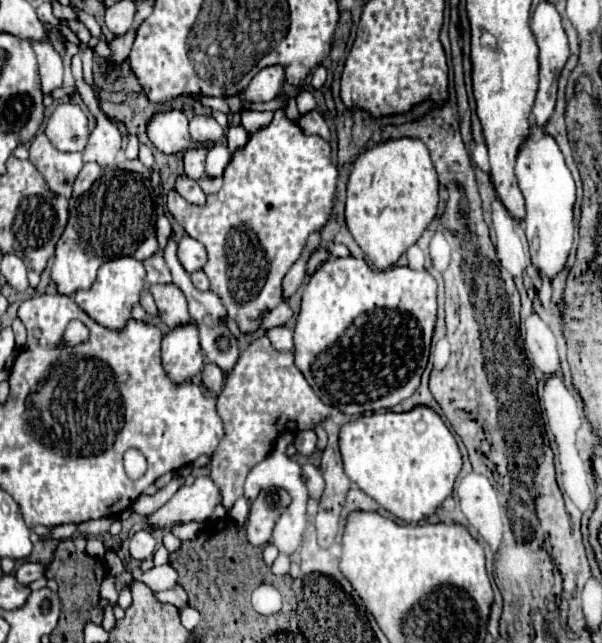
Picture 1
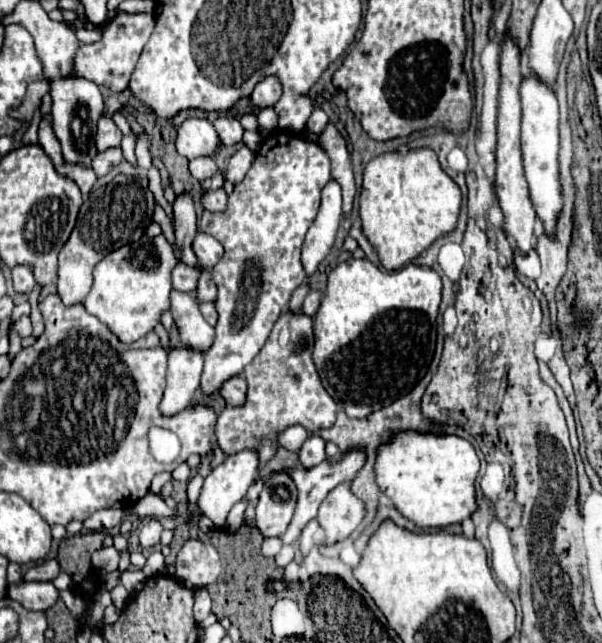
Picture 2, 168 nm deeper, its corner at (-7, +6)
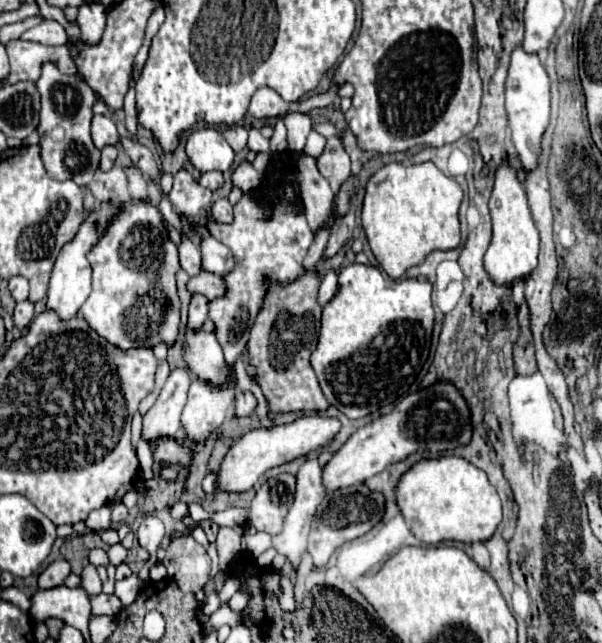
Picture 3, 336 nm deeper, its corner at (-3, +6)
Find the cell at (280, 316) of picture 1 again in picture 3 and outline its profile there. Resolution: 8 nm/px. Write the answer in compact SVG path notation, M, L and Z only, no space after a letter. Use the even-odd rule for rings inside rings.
M330 270L322 282L320 282L320 290L318 290L318 302L324 306L334 294L336 294L336 288L338 288L338 280L336 280L336 272Z

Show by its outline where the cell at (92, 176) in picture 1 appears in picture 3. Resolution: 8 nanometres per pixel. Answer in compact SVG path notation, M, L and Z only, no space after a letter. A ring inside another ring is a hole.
M106 146L102 148L102 158L100 158L100 170L108 172L116 162L116 148L114 146Z

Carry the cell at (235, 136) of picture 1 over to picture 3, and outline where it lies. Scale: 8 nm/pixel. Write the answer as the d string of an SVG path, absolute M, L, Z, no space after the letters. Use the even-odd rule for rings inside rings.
M240 162L234 170L232 170L232 184L240 190L252 190L252 188L258 188L264 180L264 174L254 170L252 164L248 162Z

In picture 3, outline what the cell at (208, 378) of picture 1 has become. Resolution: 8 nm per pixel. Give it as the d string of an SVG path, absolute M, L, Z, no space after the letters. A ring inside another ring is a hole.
M236 392L234 408L236 408L236 416L250 416L256 408L256 398L252 396L252 392Z

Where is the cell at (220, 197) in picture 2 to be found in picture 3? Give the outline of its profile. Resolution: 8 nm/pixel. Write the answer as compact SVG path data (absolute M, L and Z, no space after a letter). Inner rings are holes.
M218 198L212 204L212 218L218 222L232 222L232 204L228 198Z

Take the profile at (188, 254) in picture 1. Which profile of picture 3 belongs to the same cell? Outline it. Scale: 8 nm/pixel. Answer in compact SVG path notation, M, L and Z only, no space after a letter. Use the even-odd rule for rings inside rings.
M210 234L202 236L200 252L202 252L202 268L212 274L222 276L234 268L234 258L230 248L212 238Z

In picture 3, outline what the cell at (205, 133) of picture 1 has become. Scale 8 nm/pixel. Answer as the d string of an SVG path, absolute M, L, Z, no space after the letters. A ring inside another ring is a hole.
M230 126L230 128L226 128L226 130L222 132L222 136L224 136L224 140L232 146L234 152L240 152L240 150L246 148L246 140L248 140L246 128L242 128L242 126Z

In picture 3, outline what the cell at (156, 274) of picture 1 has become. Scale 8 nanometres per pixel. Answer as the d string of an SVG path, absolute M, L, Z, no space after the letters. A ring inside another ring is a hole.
M202 270L196 276L192 276L188 280L186 288L190 292L204 294L208 300L214 300L214 298L218 298L218 296L224 294L224 282L222 282L222 278L216 276L216 274L212 274L212 272L206 272L206 270Z

